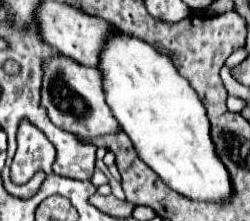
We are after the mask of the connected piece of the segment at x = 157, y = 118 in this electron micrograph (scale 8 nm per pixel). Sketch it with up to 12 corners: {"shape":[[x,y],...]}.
{"shape":[[116,31],[106,103],[170,189],[224,205],[232,177],[198,93]]}

